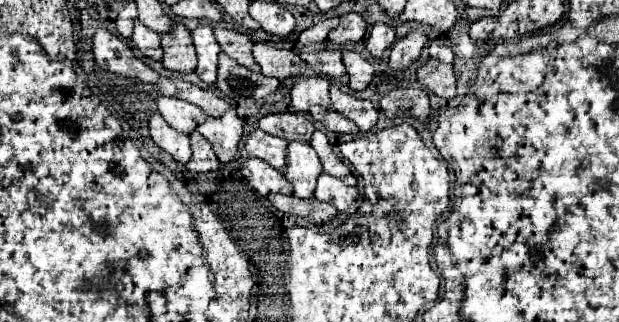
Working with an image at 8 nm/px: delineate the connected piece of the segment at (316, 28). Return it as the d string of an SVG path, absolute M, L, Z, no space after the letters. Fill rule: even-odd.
M330 17L330 19L324 19L308 29L304 29L300 33L300 43L318 43L318 41L324 41L328 37L328 31L334 29L338 25L338 17Z

